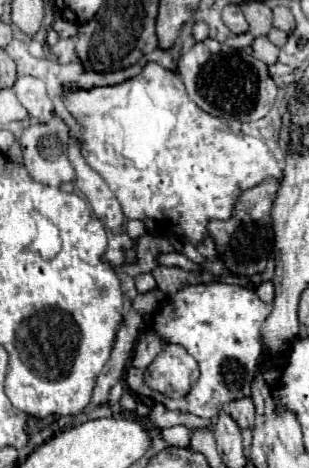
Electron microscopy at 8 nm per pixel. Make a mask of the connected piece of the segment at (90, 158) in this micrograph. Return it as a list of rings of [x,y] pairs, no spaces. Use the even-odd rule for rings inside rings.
[[[146,63],[142,73],[126,83],[68,93],[66,107],[82,125],[82,155],[86,163],[114,191],[126,219],[140,219],[150,233],[162,237],[180,235],[198,243],[208,235],[206,225],[210,219],[232,217],[234,203],[244,189],[256,187],[268,177],[282,177],[278,161],[262,139],[234,133],[224,121],[198,109],[178,73],[166,71],[158,63]]]

